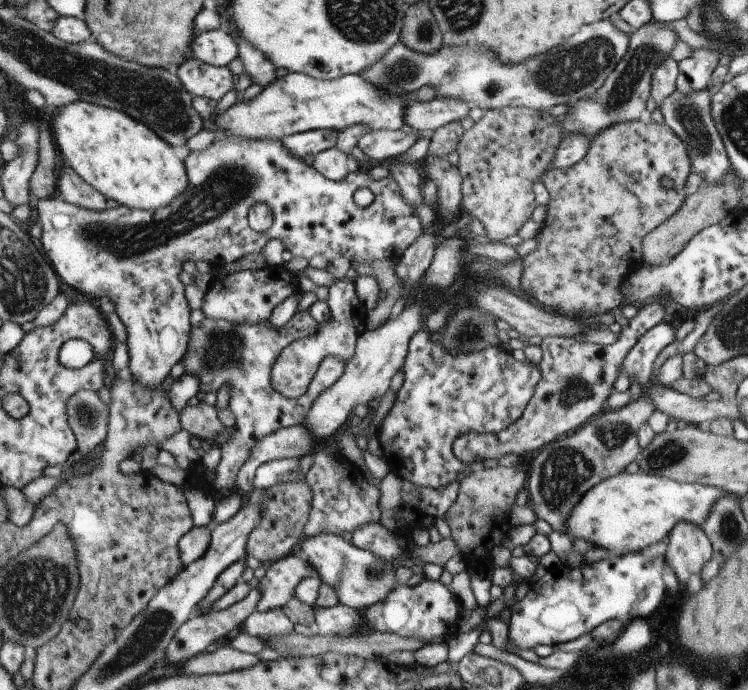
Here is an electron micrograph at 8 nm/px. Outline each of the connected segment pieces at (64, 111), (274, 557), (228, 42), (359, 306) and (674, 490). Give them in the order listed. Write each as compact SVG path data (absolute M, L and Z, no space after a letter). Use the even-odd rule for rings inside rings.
M76 100L56 109L51 119L63 161L106 197L150 211L173 204L190 186L186 161L150 125L116 108Z
M306 480L293 481L282 485L273 485L266 490L266 508L262 509L263 518L259 526L251 533L248 542L248 555L264 565L277 563L296 553L303 540L303 530L310 519L314 502L314 490Z
M227 28L197 33L191 44L193 56L210 65L226 67L239 57L239 45Z
M341 278L337 284L327 287L327 289L326 302L332 312L331 318L326 323L319 325L316 335L291 343L282 352L278 362L273 367L272 383L286 397L296 399L307 394L321 363L327 356L333 355L343 359L345 362L349 362L355 354L358 338L364 331L366 309L364 302L355 290L355 284L349 282L346 278Z
M638 470L634 474L622 472L602 480L580 498L577 506L566 518L568 534L571 540L585 539L597 547L605 548L611 554L624 555L627 553L639 553L645 550L647 546L653 546L657 542L665 541L669 532L673 530L679 522L693 523L702 526L705 523L709 512L713 510L713 504L718 502L723 494L729 494L723 489L708 487L699 483L684 483L683 481L674 481L667 477L656 475L655 473L645 473Z

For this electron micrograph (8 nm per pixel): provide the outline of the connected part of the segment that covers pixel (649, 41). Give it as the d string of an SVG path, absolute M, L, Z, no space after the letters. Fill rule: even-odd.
M662 25L642 26L637 29L630 36L630 50L609 75L606 83L593 96L572 105L570 112L561 120L564 136L570 132L584 132L593 140L614 124L645 118L647 100L652 96L655 69L669 55L675 42L677 36Z

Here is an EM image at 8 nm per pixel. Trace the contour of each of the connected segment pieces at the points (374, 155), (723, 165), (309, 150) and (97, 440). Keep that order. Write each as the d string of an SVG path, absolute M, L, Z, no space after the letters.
M377 129L366 132L359 138L357 147L367 160L385 162L402 152L407 152L417 142L420 135L425 135L425 133L412 131L407 134L403 130Z
M707 88L690 93L682 93L673 89L673 92L663 97L663 104L660 106L663 123L686 145L689 151L690 163L694 165L695 172L703 177L701 183L707 184L719 182L719 179L724 177L727 169L731 169L721 137L710 115L710 96L713 93L709 92Z
M317 129L287 136L283 139L283 142L295 156L305 158L309 154L316 156L324 150L337 146L338 134L338 130Z
M94 390L79 391L68 402L68 421L78 438L78 450L86 459L106 441L110 408Z

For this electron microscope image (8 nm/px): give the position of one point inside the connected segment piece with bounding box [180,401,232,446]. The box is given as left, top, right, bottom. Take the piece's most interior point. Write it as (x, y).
(201, 420)

